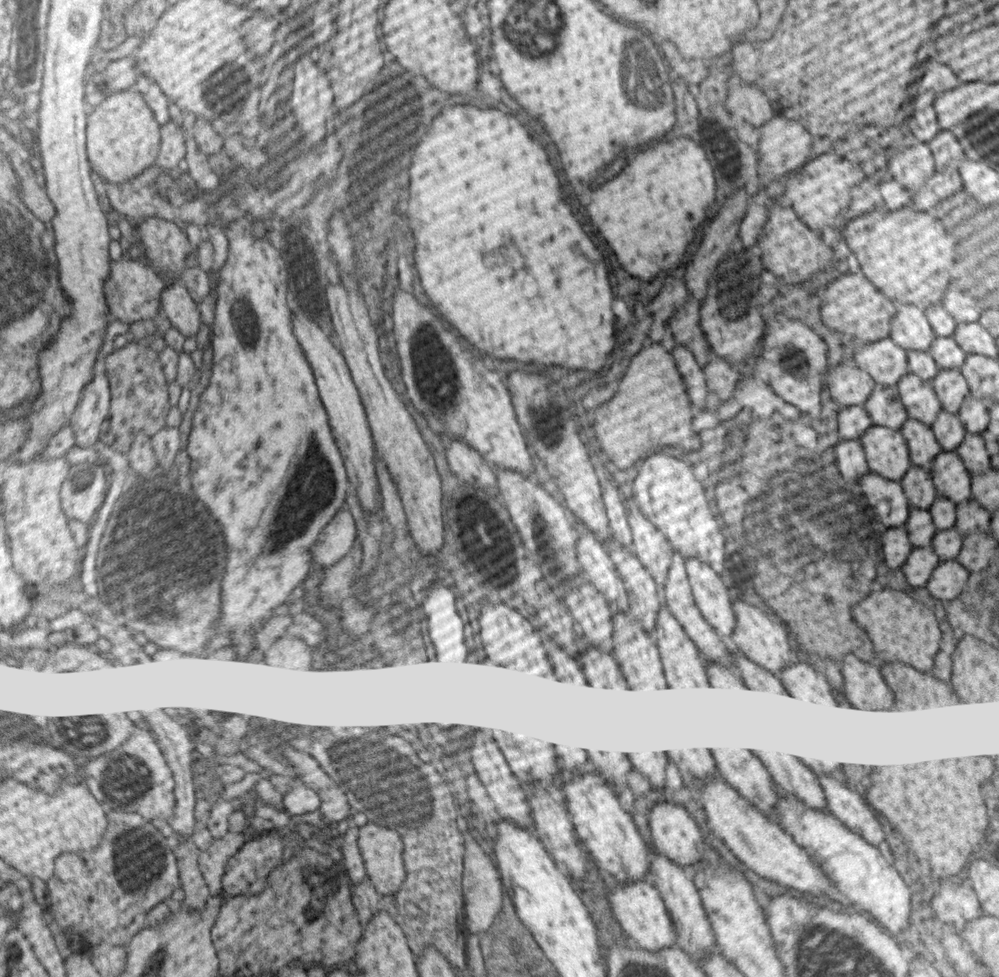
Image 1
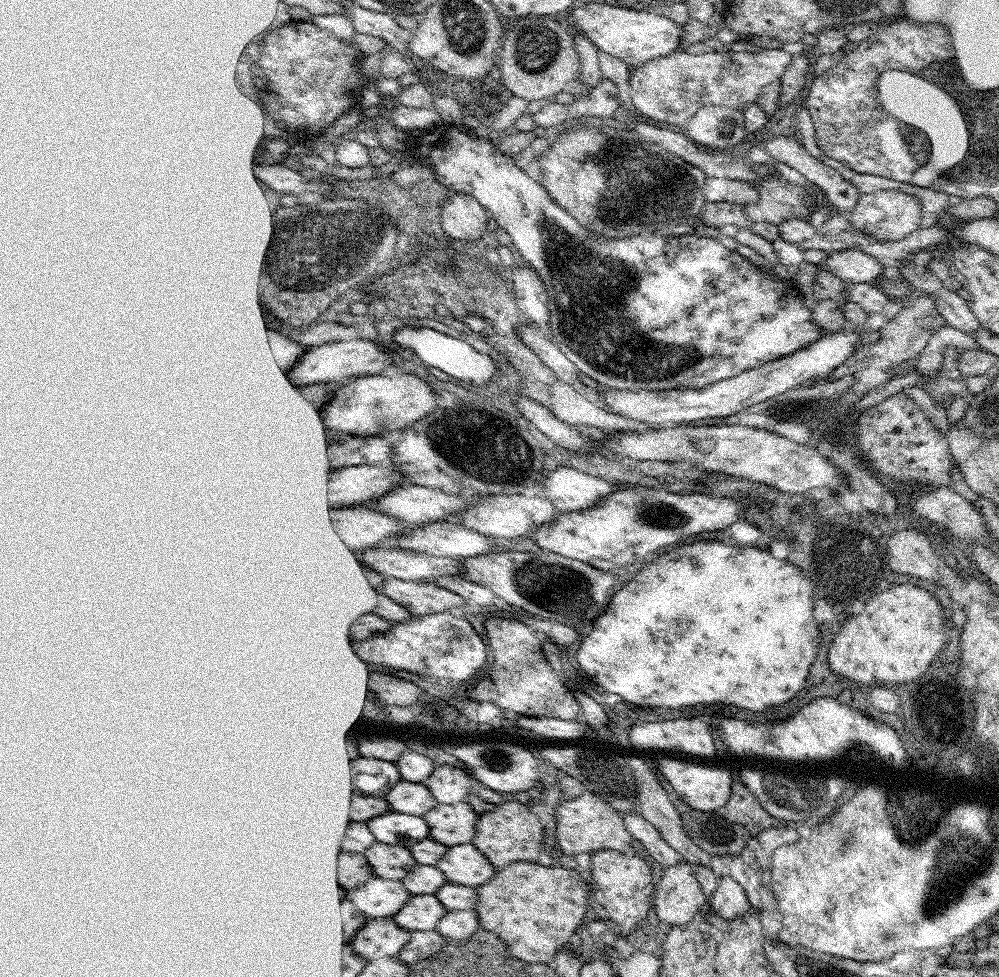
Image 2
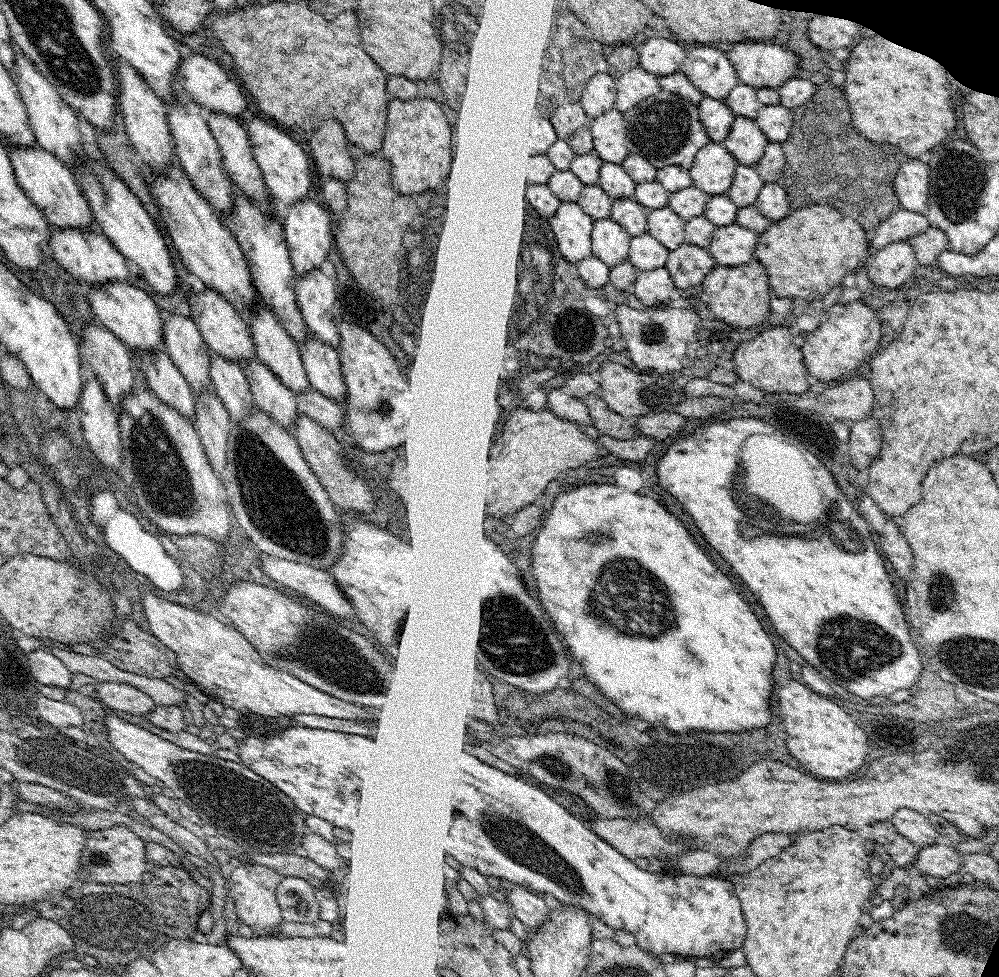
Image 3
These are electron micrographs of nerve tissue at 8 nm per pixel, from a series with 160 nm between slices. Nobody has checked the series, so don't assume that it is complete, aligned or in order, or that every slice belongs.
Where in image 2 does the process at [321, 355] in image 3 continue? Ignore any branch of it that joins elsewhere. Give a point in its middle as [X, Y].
[421, 599]

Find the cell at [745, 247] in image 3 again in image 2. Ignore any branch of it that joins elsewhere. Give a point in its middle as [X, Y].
[464, 864]

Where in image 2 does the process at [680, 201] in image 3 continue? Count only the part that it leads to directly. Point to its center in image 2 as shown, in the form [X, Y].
[389, 862]

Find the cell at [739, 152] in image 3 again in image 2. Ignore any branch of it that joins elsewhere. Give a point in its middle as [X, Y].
[377, 938]

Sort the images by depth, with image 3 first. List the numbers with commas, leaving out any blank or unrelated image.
3, 1, 2

